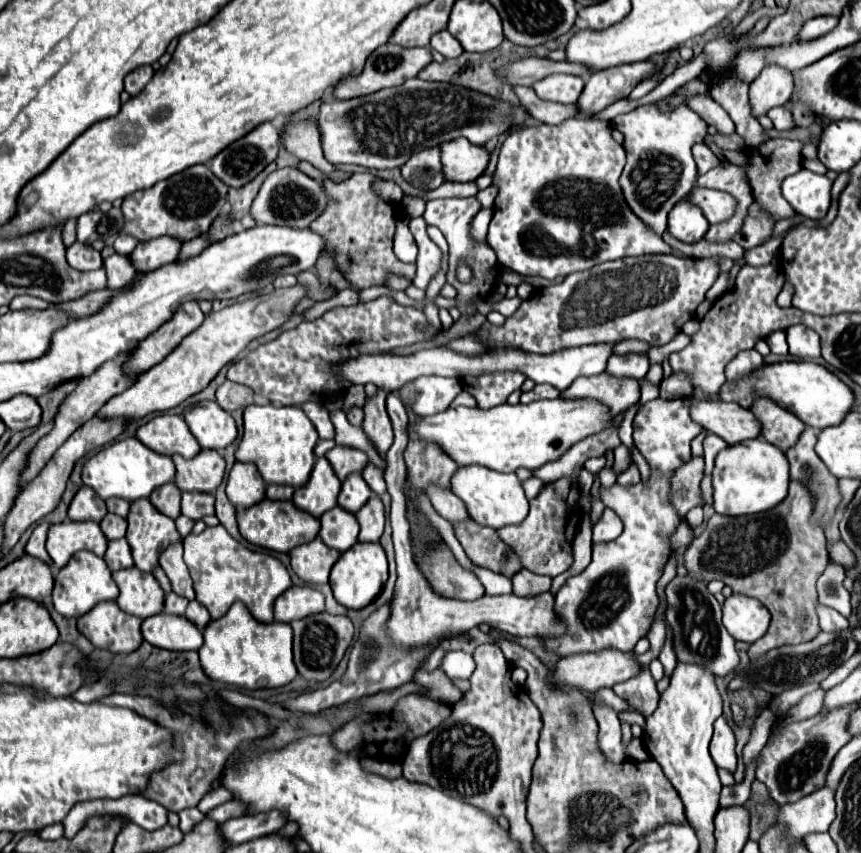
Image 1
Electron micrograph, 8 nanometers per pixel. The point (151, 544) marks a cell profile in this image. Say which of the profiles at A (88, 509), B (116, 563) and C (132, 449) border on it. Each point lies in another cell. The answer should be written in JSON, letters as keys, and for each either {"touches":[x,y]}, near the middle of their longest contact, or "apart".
{"A":"apart","B":{"touches":[130,550]},"C":{"touches":[139,498]}}

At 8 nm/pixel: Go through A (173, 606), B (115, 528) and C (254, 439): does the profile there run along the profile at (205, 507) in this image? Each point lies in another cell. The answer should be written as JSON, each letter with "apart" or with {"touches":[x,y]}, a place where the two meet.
{"A":"apart","B":"apart","C":"apart"}

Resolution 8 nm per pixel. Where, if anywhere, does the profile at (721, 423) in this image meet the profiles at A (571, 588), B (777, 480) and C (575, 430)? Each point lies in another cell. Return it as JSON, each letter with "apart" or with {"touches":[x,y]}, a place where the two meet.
{"A":{"touches":[695,420]},"B":{"touches":[745,440]},"C":"apart"}

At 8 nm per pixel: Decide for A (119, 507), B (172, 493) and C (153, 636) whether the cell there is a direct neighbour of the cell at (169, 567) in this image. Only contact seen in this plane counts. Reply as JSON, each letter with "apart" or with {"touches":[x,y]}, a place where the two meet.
{"A":"apart","B":"apart","C":"apart"}

